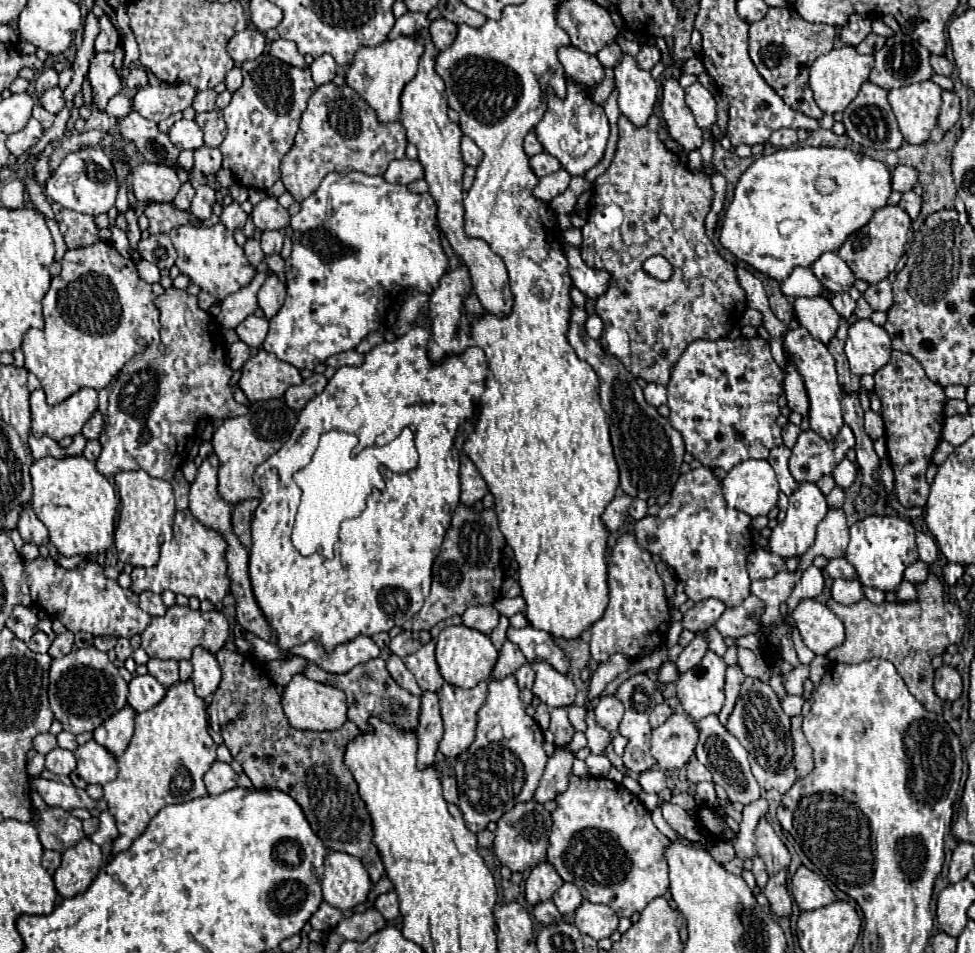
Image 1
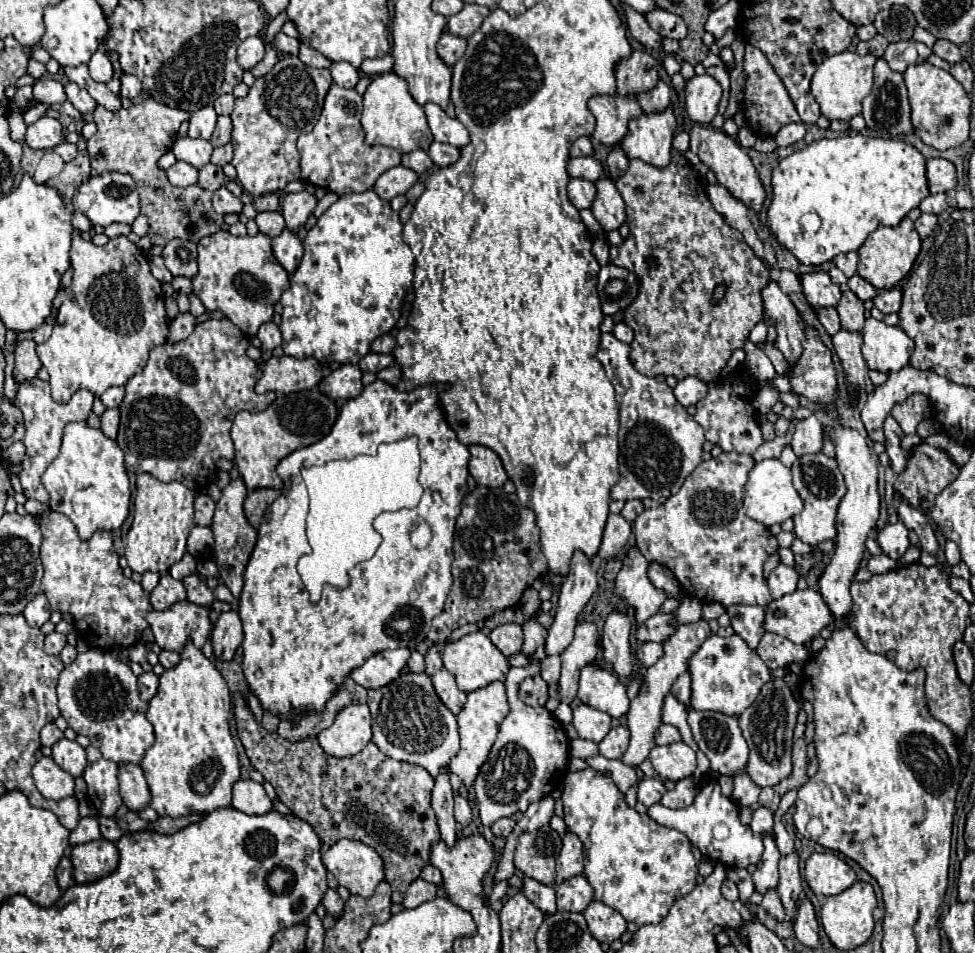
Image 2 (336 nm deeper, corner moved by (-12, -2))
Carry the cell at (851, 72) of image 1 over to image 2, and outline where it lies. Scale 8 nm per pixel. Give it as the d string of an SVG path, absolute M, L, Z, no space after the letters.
M843 51L843 53L837 53L833 57L827 57L817 67L817 71L811 79L811 93L817 99L821 113L827 119L849 121L851 117L861 113L861 101L871 93L875 61L877 61L875 55L859 55L855 51Z

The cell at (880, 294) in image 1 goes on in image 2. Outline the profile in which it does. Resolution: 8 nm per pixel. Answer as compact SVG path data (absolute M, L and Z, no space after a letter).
M893 287L893 289L885 289L885 291L879 291L879 295L873 299L875 307L887 315L887 313L897 313L899 307L901 307L901 289Z

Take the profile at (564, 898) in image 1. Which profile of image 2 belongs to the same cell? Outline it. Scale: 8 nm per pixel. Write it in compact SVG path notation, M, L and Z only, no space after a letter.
M583 875L567 879L565 883L555 887L557 891L557 911L585 911L585 907L593 901L593 889Z

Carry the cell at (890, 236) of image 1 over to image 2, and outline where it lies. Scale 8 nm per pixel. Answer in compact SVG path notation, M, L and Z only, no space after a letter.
M905 217L895 227L879 225L859 249L859 275L865 281L869 281L875 289L891 289L909 273L919 249L921 249L921 239L909 217Z

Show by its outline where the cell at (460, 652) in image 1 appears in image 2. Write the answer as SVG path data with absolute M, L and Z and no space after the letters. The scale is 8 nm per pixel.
M481 631L469 633L469 635L461 637L459 641L447 643L447 647L443 649L441 657L443 657L445 669L457 679L457 687L461 691L465 691L465 693L481 689L481 687L485 687L485 685L489 685L493 681L503 681L505 679L505 671L509 671L507 657Z

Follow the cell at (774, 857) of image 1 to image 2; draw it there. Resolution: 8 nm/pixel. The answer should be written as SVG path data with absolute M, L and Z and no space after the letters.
M797 851L783 855L779 859L779 883L777 883L777 893L785 909L795 911L797 901L803 893L803 881L801 881L801 871L799 871L799 855Z

